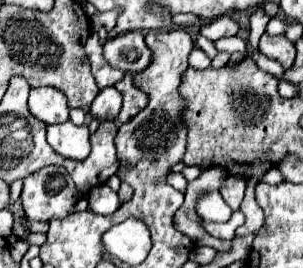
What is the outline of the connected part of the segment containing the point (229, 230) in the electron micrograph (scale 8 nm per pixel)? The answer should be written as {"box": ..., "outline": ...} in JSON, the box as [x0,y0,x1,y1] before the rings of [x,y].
{"box":[201,210,243,240],"outline":[[[237,210],[233,212],[233,216],[223,222],[223,224],[217,224],[217,222],[205,222],[201,220],[201,226],[207,230],[207,234],[215,236],[215,238],[221,238],[221,240],[233,240],[235,238],[235,230],[243,224],[243,214]]]}

